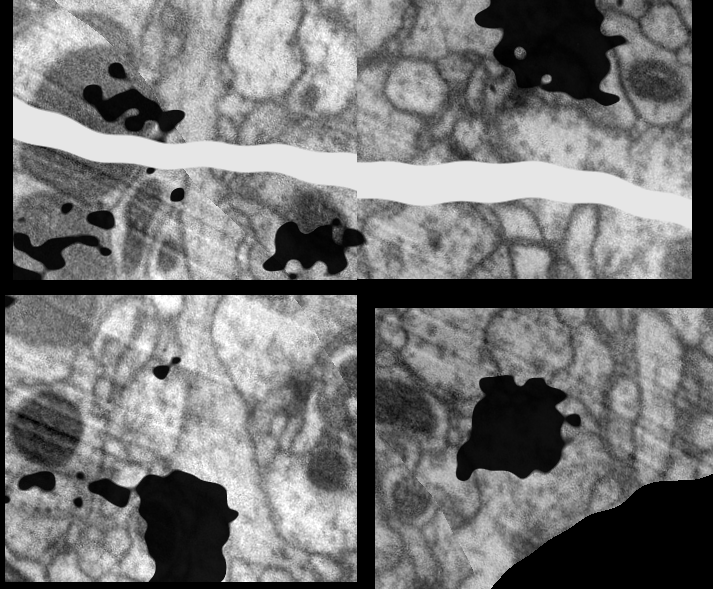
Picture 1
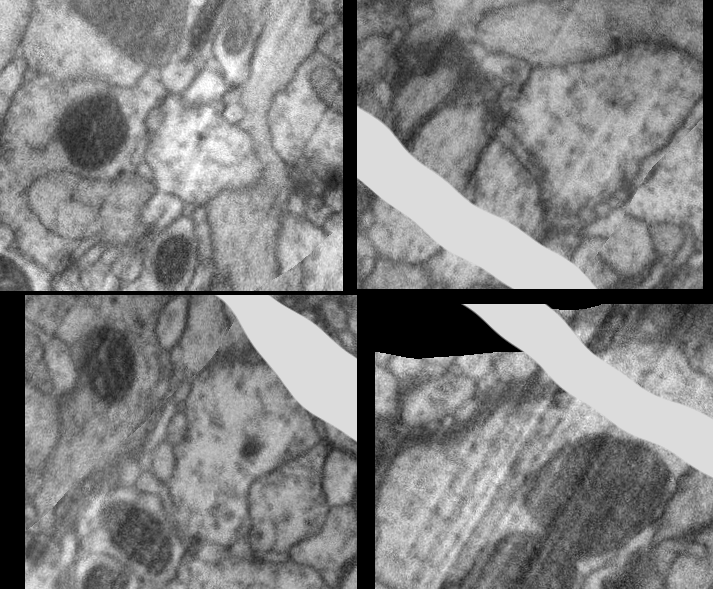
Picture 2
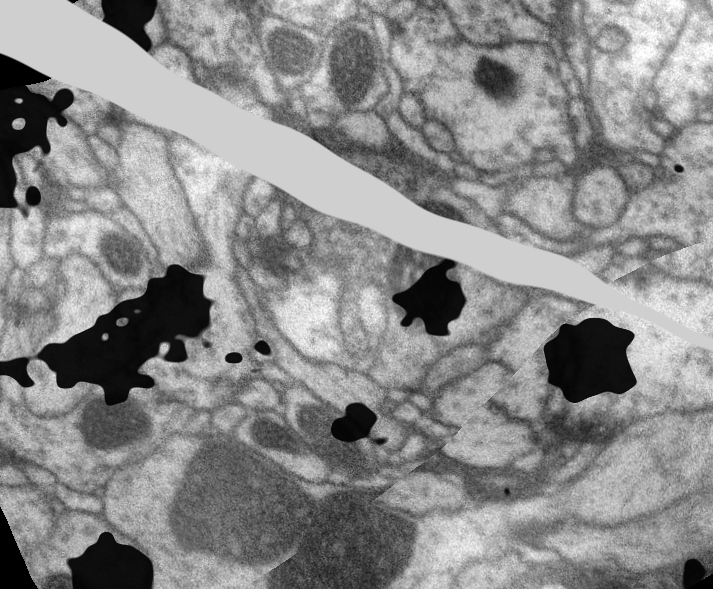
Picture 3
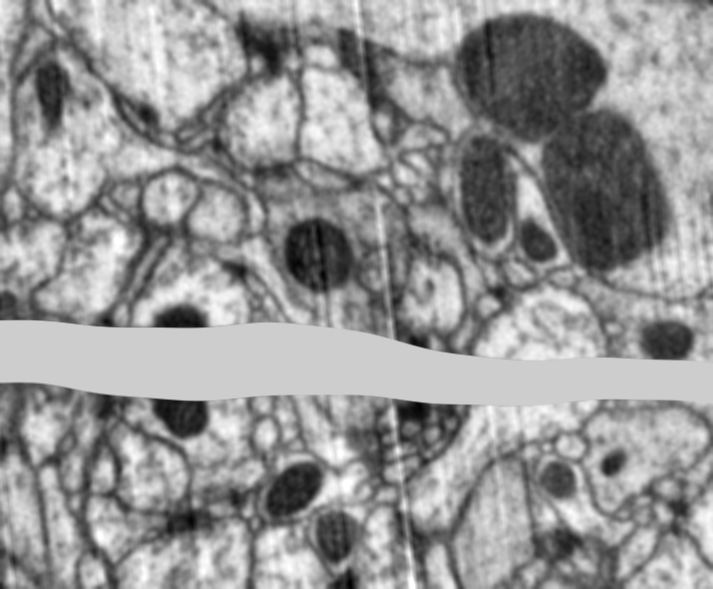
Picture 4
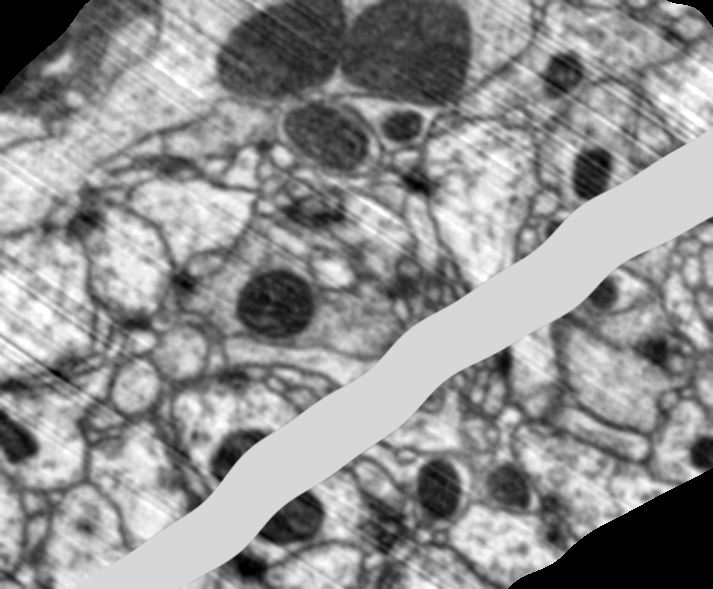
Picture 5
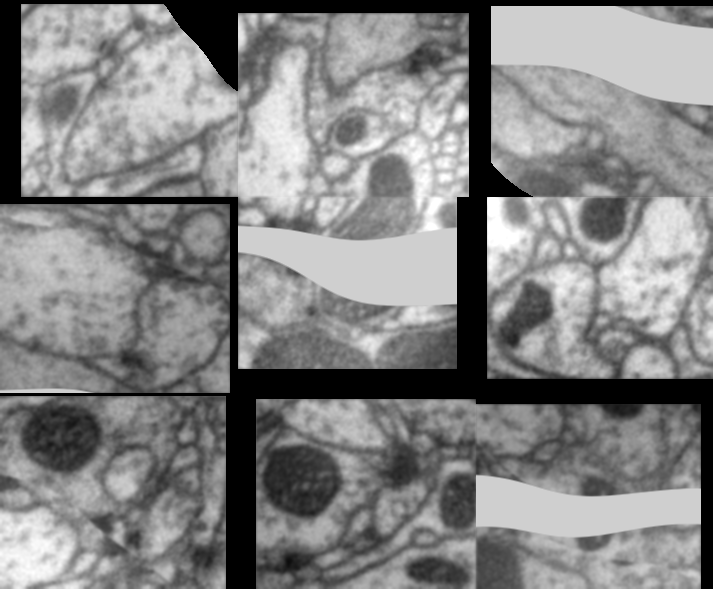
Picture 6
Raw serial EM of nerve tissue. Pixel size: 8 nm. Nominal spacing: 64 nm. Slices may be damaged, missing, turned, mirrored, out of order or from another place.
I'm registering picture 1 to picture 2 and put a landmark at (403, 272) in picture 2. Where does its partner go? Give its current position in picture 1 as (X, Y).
(274, 112)

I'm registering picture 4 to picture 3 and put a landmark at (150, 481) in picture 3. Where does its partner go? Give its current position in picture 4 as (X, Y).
(661, 273)

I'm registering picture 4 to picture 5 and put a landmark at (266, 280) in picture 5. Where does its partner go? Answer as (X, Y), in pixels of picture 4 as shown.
(333, 230)

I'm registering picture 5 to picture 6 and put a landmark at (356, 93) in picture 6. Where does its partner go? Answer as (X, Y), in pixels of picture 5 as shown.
(603, 330)

